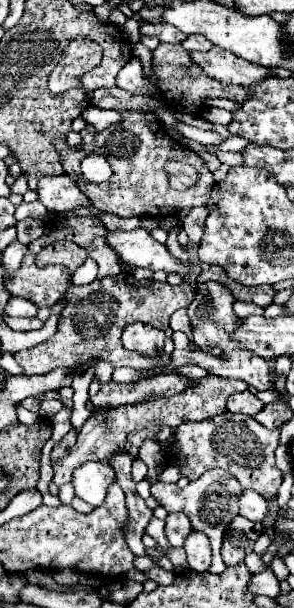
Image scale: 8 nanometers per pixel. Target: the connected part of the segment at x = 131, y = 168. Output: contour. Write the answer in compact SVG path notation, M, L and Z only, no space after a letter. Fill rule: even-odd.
M123 110L121 112L121 122L101 130L99 134L91 124L85 124L85 128L79 132L83 136L83 150L81 152L65 152L65 140L55 138L53 146L57 154L61 156L61 164L65 174L79 186L79 190L85 190L85 196L88 197L91 204L97 210L113 212L121 218L133 218L133 216L147 216L147 218L165 218L171 214L177 214L181 208L187 206L205 206L209 192L213 188L213 174L203 166L201 158L183 148L179 142L175 142L167 130L157 122L153 112L143 112L143 110ZM89 154L103 154L113 168L113 176L107 182L101 184L91 184L83 180L81 174L81 162ZM167 160L179 160L191 164L197 174L201 176L201 188L193 188L191 192L177 192L169 188L167 182L167 172L163 170L163 164ZM85 184L85 188L83 188Z

